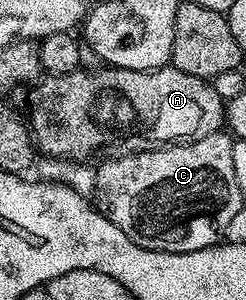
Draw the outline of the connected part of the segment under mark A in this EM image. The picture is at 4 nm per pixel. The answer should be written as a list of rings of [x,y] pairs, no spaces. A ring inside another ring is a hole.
[[[172,64],[158,70],[101,69],[79,68],[67,74],[46,76],[33,87],[34,103],[30,106],[28,125],[33,141],[43,155],[59,160],[75,158],[72,159],[75,163],[82,164],[90,160],[86,158],[117,151],[117,146],[128,141],[130,134],[134,138],[143,138],[146,144],[181,144],[217,134],[223,129],[226,106],[205,78],[188,76],[188,72],[180,72]]]

